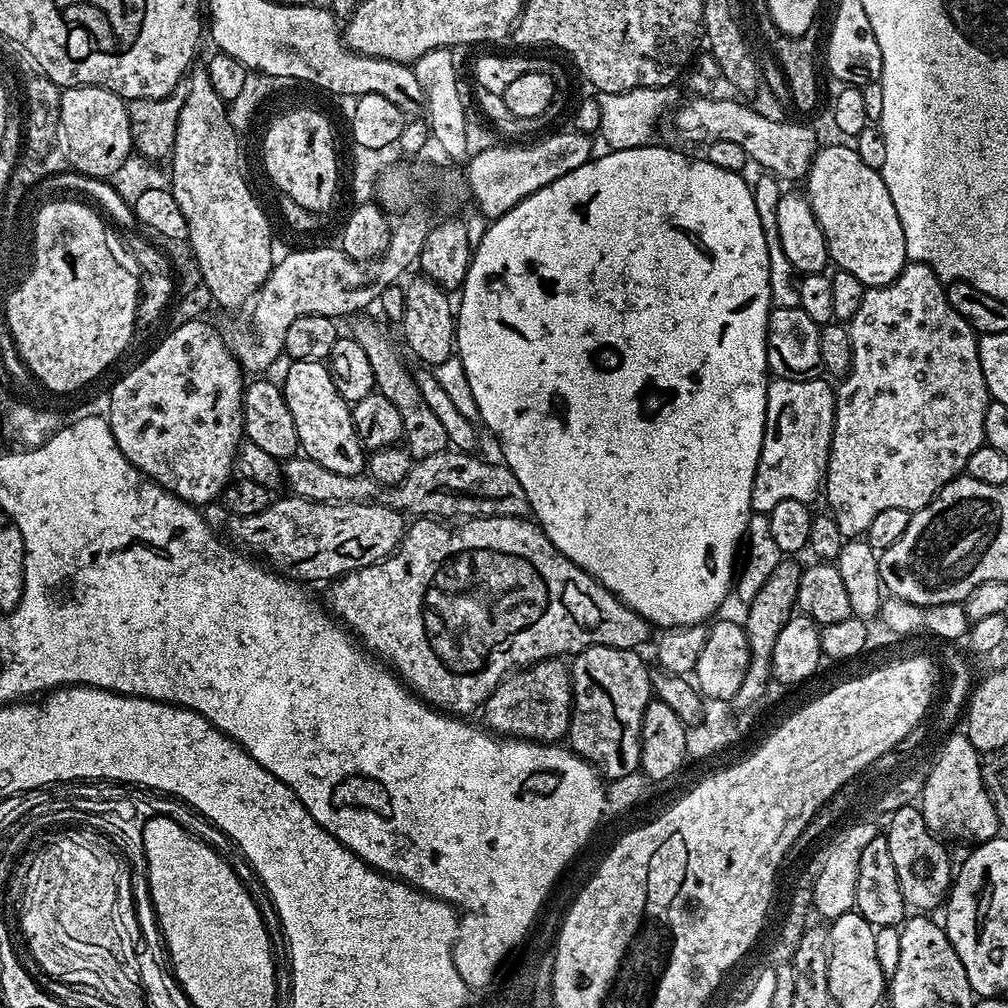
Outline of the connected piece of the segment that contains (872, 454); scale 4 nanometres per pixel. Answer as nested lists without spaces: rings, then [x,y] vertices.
[[[911,262],[904,265],[904,269],[890,282],[881,288],[870,288],[865,291],[862,298],[862,306],[858,306],[858,314],[847,325],[848,333],[852,339],[852,369],[847,376],[839,381],[836,393],[836,417],[834,418],[834,434],[832,435],[832,449],[828,459],[828,475],[824,478],[823,495],[828,495],[827,511],[836,520],[838,530],[844,538],[860,538],[867,533],[870,522],[882,510],[906,510],[914,513],[934,499],[949,482],[956,479],[967,469],[970,462],[970,454],[984,445],[984,419],[986,410],[990,403],[986,378],[982,374],[982,362],[978,358],[978,346],[976,345],[978,334],[950,306],[948,301],[948,289],[945,281],[940,279],[930,266],[925,264],[913,264]]]

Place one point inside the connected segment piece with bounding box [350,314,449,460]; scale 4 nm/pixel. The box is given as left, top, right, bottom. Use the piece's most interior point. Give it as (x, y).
(423, 435)

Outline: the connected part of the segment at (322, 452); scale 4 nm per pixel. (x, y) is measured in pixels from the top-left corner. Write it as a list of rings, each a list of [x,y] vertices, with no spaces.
[[[294,360],[287,366],[282,387],[286,406],[290,406],[290,414],[294,414],[303,455],[326,466],[326,470],[334,470],[334,474],[361,475],[366,468],[366,449],[354,430],[352,409],[342,394],[338,394],[338,386],[334,386],[327,363]]]

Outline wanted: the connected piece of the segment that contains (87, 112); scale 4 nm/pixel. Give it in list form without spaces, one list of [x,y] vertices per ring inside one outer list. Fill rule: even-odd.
[[[82,84],[63,89],[60,127],[64,129],[64,141],[68,147],[68,163],[73,172],[109,178],[133,155],[127,103],[118,94],[105,88]]]

